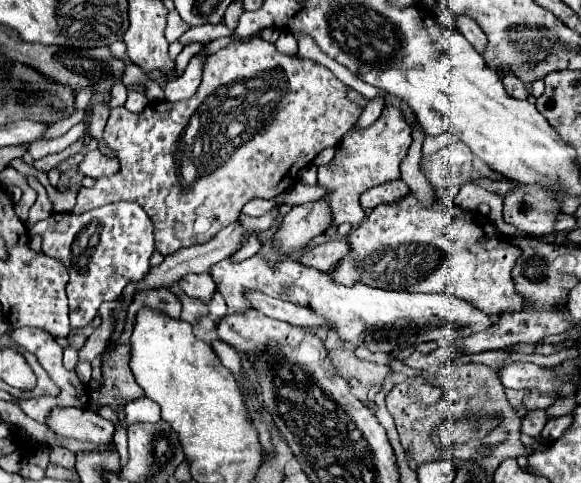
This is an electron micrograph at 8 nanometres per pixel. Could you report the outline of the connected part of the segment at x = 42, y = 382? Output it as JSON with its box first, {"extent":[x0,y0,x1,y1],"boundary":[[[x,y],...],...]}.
{"extent":[23,350,58,398],"boundary":[[[24,350],[23,354],[24,358],[26,358],[26,362],[30,364],[30,368],[34,370],[34,374],[36,374],[36,378],[38,378],[34,390],[26,390],[26,398],[34,398],[34,396],[42,396],[42,394],[56,396],[56,394],[58,394],[58,386],[56,386],[56,384],[46,376],[44,368],[36,362],[36,356],[30,354],[30,352],[26,352],[26,350]]]}

